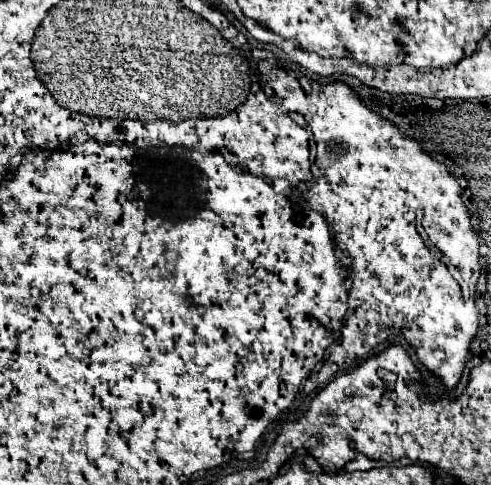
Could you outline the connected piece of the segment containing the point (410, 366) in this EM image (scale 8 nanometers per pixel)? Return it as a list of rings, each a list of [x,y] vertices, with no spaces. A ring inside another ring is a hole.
[[[395,344],[395,346],[389,346],[389,350],[381,352],[379,356],[375,356],[377,360],[377,366],[379,368],[385,368],[405,380],[413,380],[413,378],[421,378],[419,370],[415,368],[415,364],[409,360],[409,354],[403,346]]]

